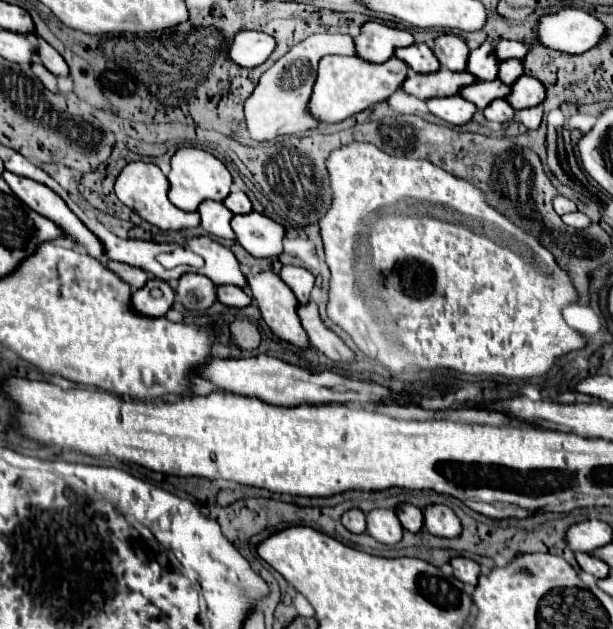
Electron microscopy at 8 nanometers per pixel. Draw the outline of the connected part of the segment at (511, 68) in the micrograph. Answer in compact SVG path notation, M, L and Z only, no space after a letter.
M507 59L507 61L501 61L501 67L499 67L499 79L507 85L515 83L519 77L523 75L523 61L521 59Z

